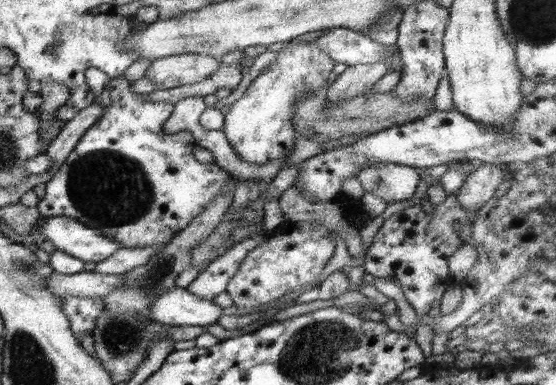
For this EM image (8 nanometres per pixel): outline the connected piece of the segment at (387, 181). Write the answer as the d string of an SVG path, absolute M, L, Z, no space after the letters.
M390 163L367 166L355 177L366 192L372 192L387 204L409 200L421 182L417 168Z

